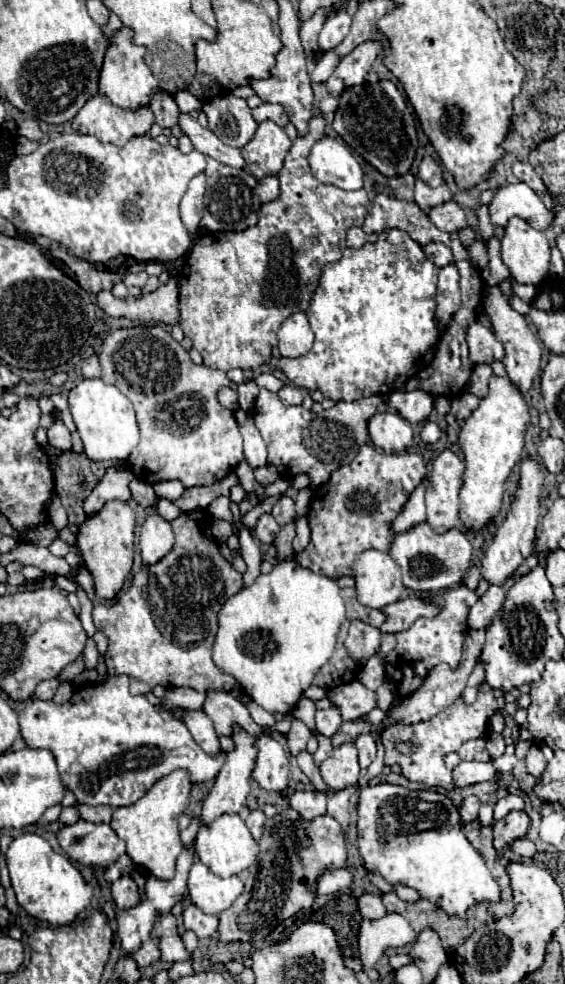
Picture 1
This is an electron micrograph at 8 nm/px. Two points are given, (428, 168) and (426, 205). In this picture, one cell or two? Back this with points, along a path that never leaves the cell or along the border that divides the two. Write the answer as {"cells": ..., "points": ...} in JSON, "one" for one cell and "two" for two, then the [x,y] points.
{"cells":"two","points":[[415,178],[422,180],[422,182],[425,182],[432,188],[437,188],[445,183]]}

